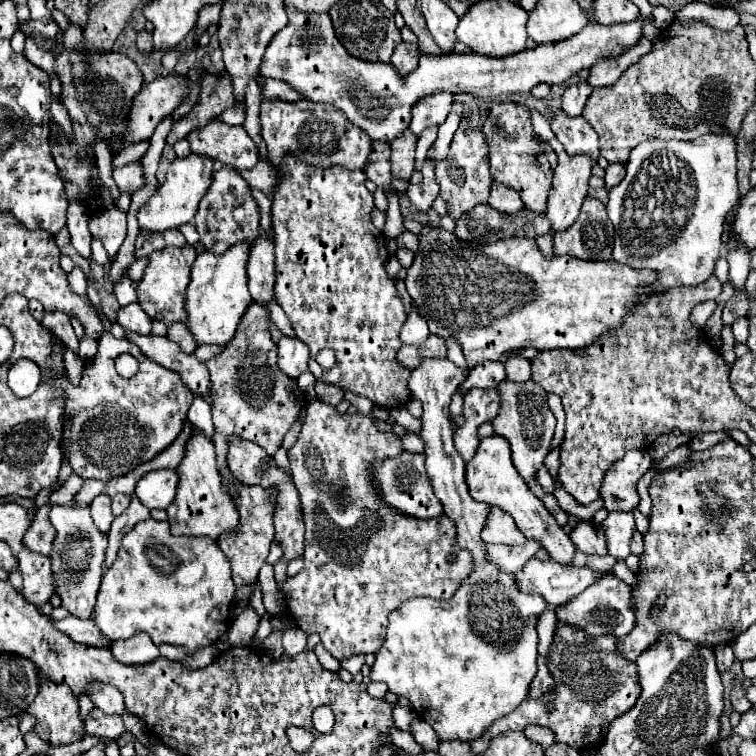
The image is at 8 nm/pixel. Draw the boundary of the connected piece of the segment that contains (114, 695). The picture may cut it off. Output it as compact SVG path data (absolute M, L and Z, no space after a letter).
M92 685L92 689L88 691L92 703L102 709L108 715L124 715L126 713L126 705L124 705L124 697L116 687L110 685Z

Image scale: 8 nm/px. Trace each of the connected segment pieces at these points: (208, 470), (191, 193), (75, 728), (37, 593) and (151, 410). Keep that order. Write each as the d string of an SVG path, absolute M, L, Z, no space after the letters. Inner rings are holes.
M194 427L194 437L186 443L186 453L176 469L178 489L174 503L166 509L170 531L174 535L206 535L214 541L224 531L234 531L238 525L238 509L220 485L220 473L216 469L214 443L204 435L202 429Z
M190 153L188 157L182 159L176 157L168 167L166 183L160 185L154 197L150 197L146 205L138 211L140 225L146 225L146 229L150 231L166 231L192 221L200 199L204 197L206 189L212 183L212 173L214 173L214 161L210 161L210 157L200 157L198 153Z
M42 679L38 697L34 699L34 705L30 705L28 713L36 717L36 735L50 745L68 745L84 737L78 701L68 685Z
M22 545L22 577L24 577L24 597L26 601L34 603L36 607L42 607L44 603L50 601L52 595L56 595L56 585L54 585L54 573L52 573L52 557L40 555L40 553L30 553Z
M108 331L98 339L98 353L94 359L84 361L82 385L72 385L66 373L50 373L50 377L42 381L52 389L64 391L64 459L78 477L98 481L126 475L130 469L136 469L164 451L178 437L186 421L186 411L194 399L192 391L174 371L142 357L134 343L126 339L120 341ZM120 353L130 353L140 363L138 373L130 379L120 377L114 369L114 359Z

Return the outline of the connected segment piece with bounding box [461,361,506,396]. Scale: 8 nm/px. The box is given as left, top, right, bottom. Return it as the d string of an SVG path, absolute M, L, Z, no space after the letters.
M485 361L470 370L467 380L462 384L464 396L472 387L496 388L498 383L506 379L504 364L500 361Z

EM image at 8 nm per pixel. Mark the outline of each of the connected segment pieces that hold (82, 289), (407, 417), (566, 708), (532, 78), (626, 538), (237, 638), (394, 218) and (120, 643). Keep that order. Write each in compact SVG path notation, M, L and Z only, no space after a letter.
M76 265L68 275L66 275L66 281L68 281L68 287L80 295L80 297L88 297L86 289L88 289L88 281L86 281L86 275L82 273L82 269Z
M406 407L393 408L389 412L392 421L406 430L419 434L422 428L421 419L413 417Z
M558 623L552 647L554 649L548 657L548 669L556 679L556 709L546 709L544 699L526 699L514 713L494 721L494 725L486 729L486 733L478 737L478 741L470 741L474 755L484 753L492 737L508 729L522 731L530 723L550 727L560 743L568 743L576 749L584 749L590 743L600 745L608 733L610 721L626 713L636 703L640 695L636 663L630 663L624 657L616 655L616 637L592 639L582 631Z
M286 7L286 13L288 25L278 31L266 47L260 75L290 83L310 101L330 103L336 109L342 109L354 125L362 127L372 139L378 141L392 141L398 137L410 123L410 109L414 103L436 91L448 91L452 95L468 93L472 97L496 97L518 91L528 93L538 83L564 83L578 69L590 69L596 59L616 55L642 37L640 17L632 23L612 27L586 25L580 33L566 41L536 45L510 57L482 57L476 53L450 53L442 57L422 55L418 67L408 73L408 77L402 77L390 63L372 63L350 57L334 35L330 15L302 13L294 7Z
M610 511L604 523L600 525L606 535L606 547L608 555L616 559L626 559L630 555L630 537L634 533L634 517L632 513L618 513Z
M252 605L244 607L244 611L234 619L230 631L228 631L228 643L230 645L248 645L258 631L260 625L260 615L254 611Z
M386 191L386 195L388 195L388 211L386 211L386 223L384 223L384 235L386 237L400 237L406 229L404 229L404 219L402 219L402 215L400 215L400 209L398 209L398 195L390 195L388 191Z
M138 633L130 639L118 639L112 643L112 655L116 661L124 665L146 665L158 659L158 647L146 637L146 633Z

